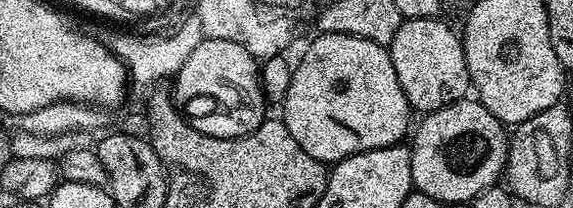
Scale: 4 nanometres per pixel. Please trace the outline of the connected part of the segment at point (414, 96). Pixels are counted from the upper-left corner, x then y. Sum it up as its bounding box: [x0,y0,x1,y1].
[389,17,471,115]

